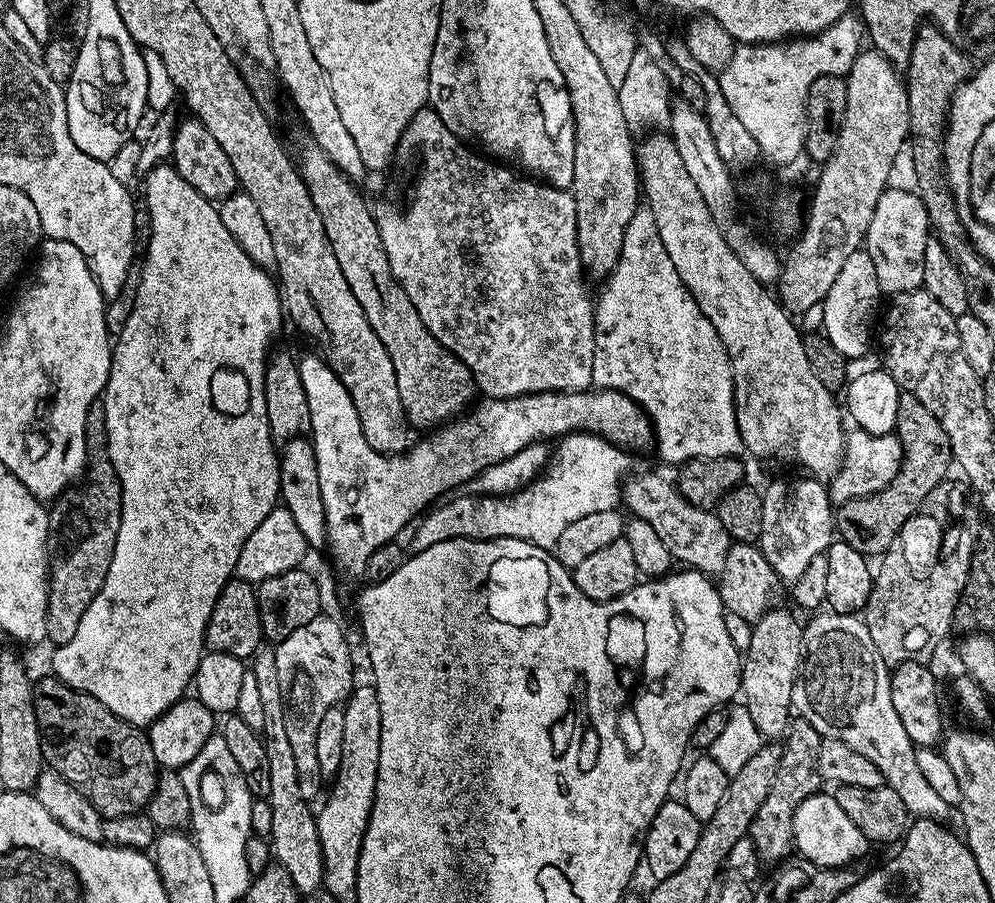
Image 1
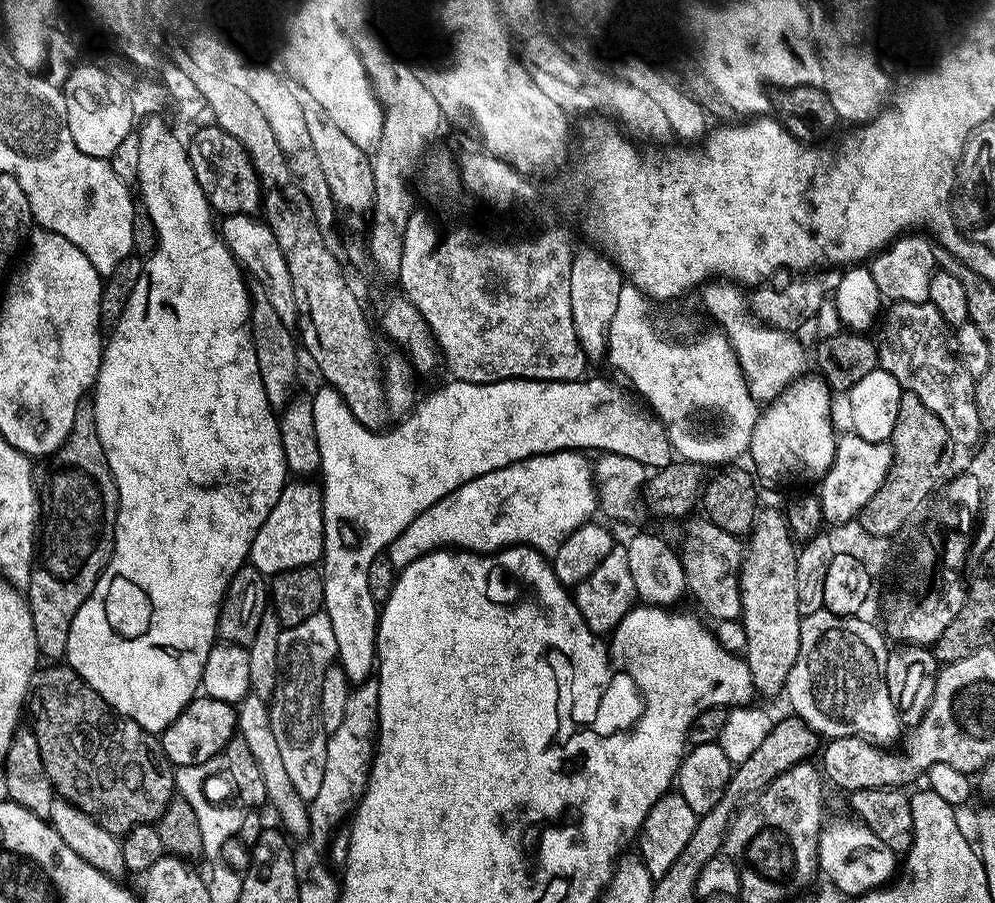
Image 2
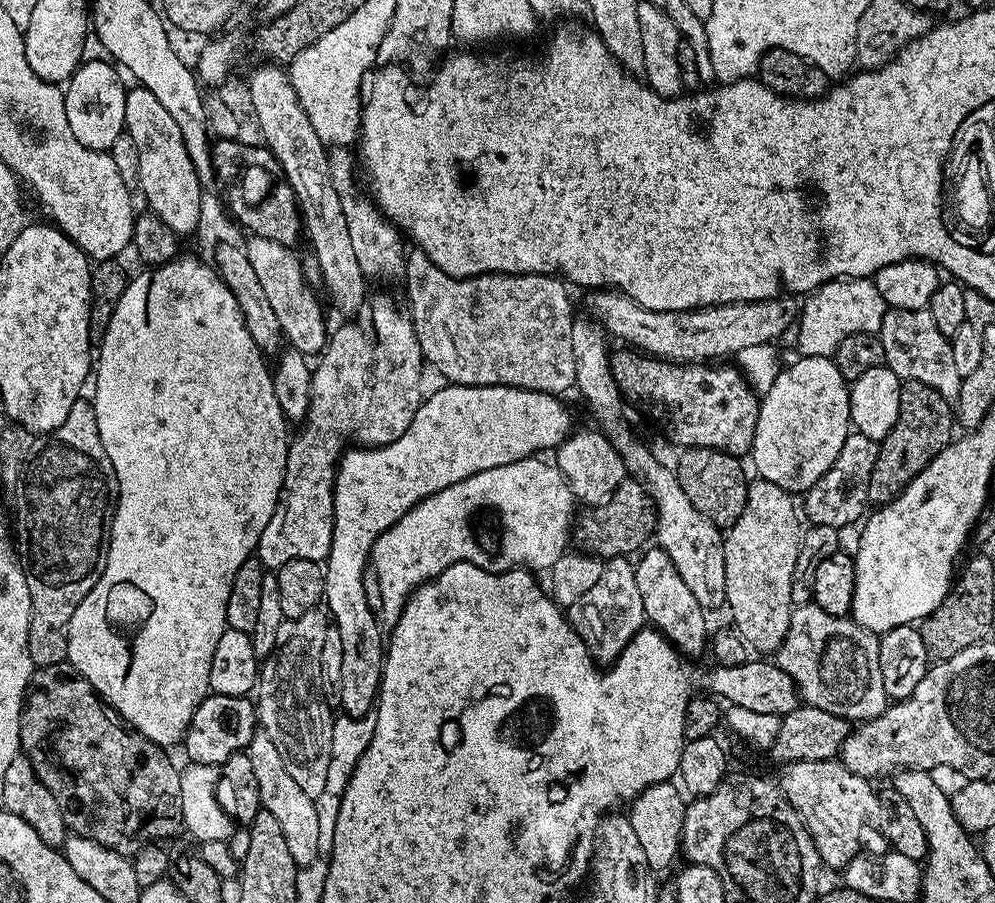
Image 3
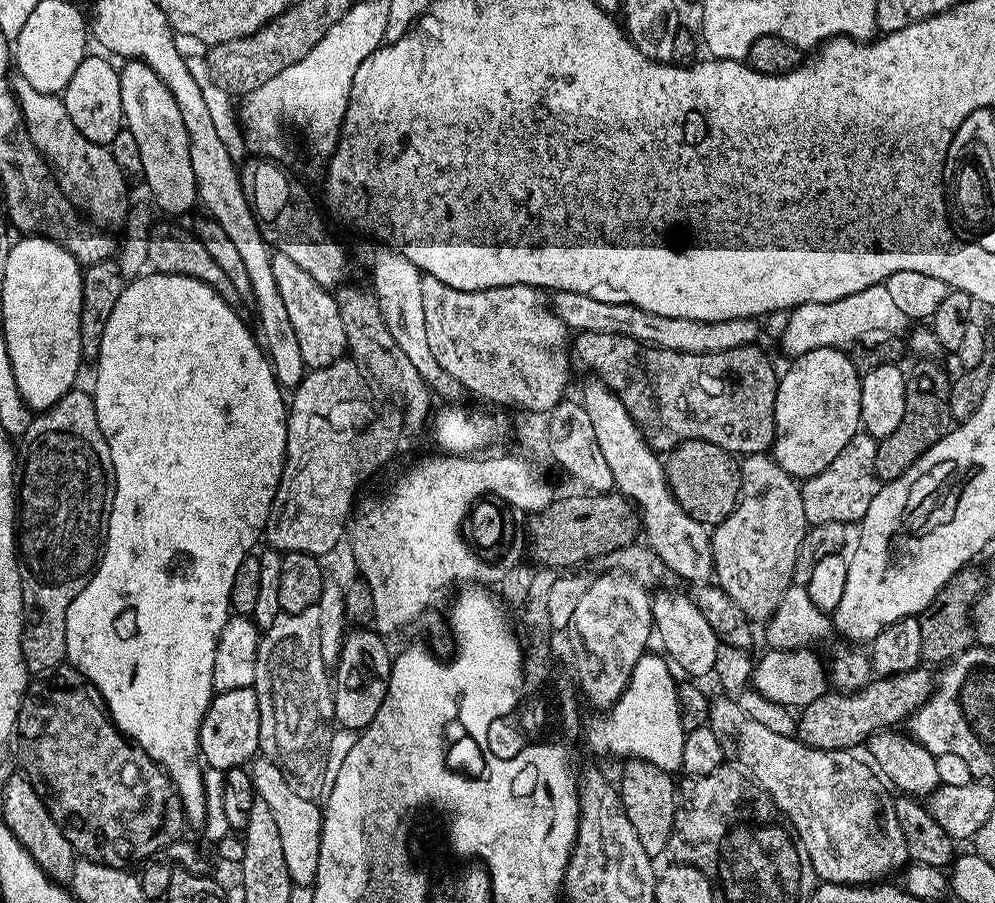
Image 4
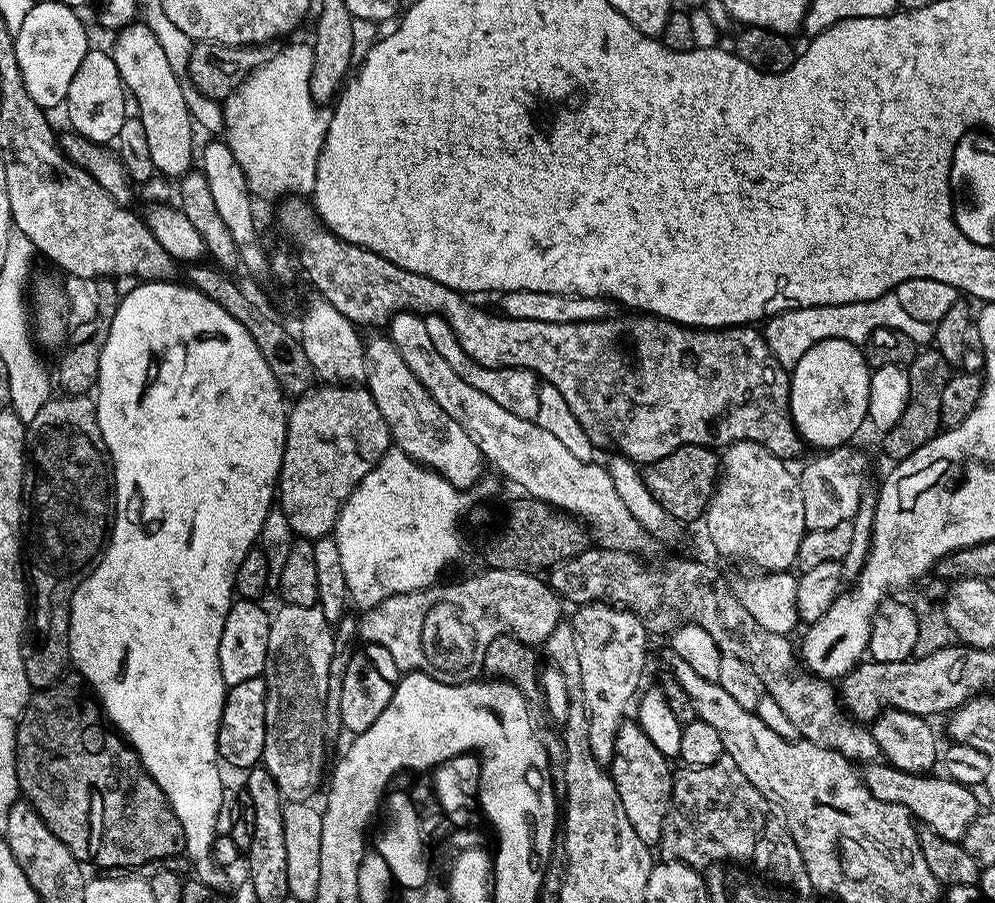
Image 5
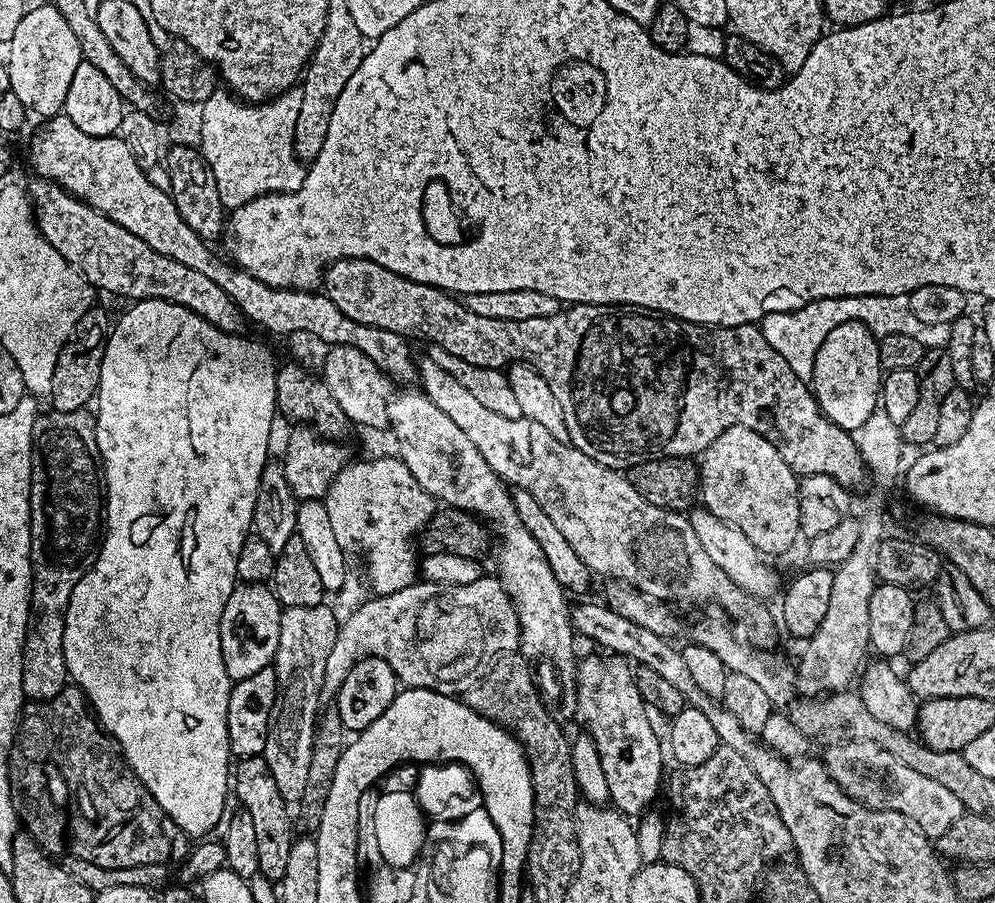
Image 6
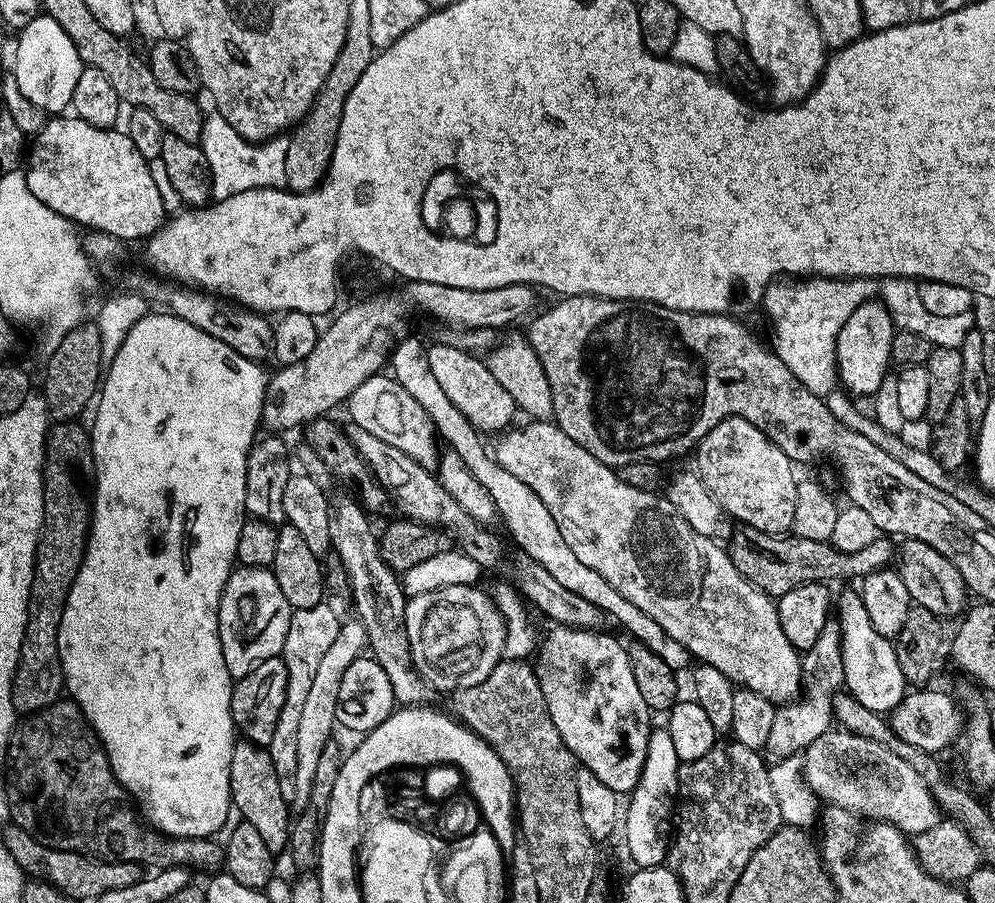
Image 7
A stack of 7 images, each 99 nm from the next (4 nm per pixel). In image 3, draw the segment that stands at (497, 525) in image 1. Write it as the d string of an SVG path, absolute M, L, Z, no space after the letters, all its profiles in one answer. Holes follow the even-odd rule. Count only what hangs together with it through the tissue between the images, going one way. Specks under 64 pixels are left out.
M540 459L519 460L506 466L494 466L490 470L470 474L470 478L462 478L462 482L454 482L454 486L446 486L444 490L438 490L436 494L430 494L422 502L415 504L401 520L394 522L394 526L390 526L376 539L372 547L370 566L378 574L379 589L382 590L380 612L385 621L388 619L388 622L395 622L409 596L420 585L433 580L438 574L442 574L442 570L458 562L470 562L491 572L508 572L511 568L522 567L540 574L543 568L555 569L558 558L562 558L569 547L578 501L555 463L548 461L547 464ZM479 512L489 512L500 523L500 541L496 544L496 552L487 552L487 542L479 540L472 529L472 523Z

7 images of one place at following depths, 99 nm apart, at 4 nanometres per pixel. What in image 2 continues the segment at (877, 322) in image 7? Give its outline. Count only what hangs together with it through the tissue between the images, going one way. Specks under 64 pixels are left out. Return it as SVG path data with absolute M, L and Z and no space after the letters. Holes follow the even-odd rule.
M805 374L799 380L788 384L765 407L768 409L765 412L763 409L757 415L754 434L750 438L747 451L747 455L752 456L751 467L757 481L765 480L768 484L792 484L795 480L816 482L823 477L828 467L832 465L838 439L838 432L832 429L832 399L833 393L824 379L816 374Z

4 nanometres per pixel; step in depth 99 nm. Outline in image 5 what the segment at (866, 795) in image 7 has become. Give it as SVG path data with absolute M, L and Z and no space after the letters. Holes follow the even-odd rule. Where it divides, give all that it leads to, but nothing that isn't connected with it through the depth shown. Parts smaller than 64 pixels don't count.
M887 762L865 763L862 775L864 785L871 790L874 798L882 798L882 802L894 802L902 806L907 812L911 812L923 827L934 829L947 840L963 841L970 822L974 822L978 814L976 796L972 793L975 791L969 785L959 784L939 775L936 777L932 776L933 774L903 772Z

